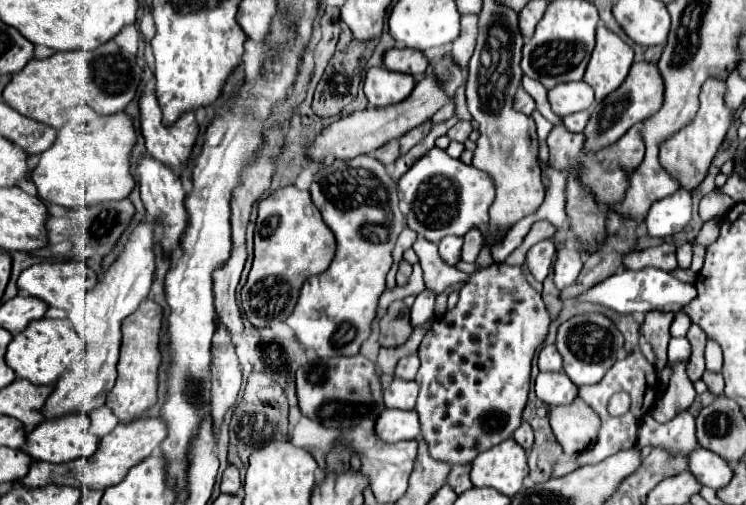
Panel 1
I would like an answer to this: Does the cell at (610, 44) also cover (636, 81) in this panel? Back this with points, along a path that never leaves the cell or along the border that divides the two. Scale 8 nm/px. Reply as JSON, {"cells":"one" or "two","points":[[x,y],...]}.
{"cells":"two","points":[[595,102],[603,101],[603,99],[606,99],[621,86],[621,83],[627,78],[634,61]]}

